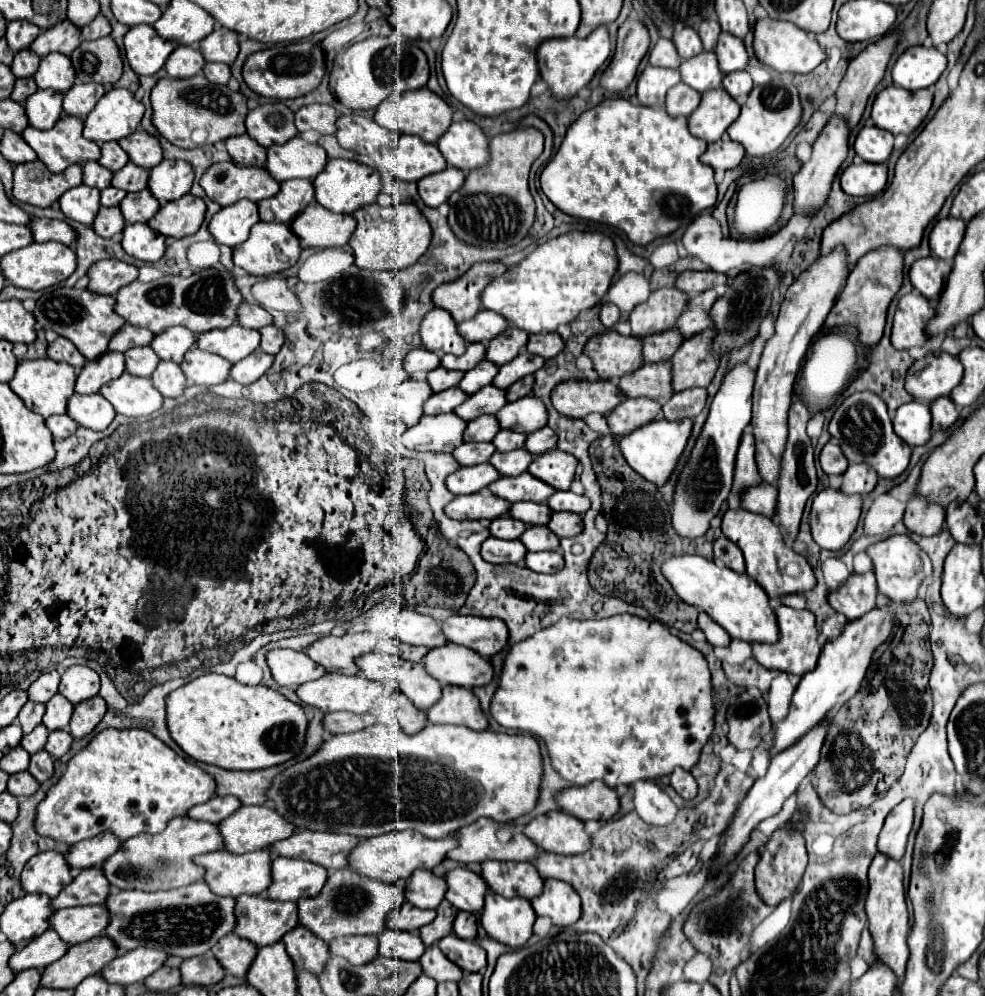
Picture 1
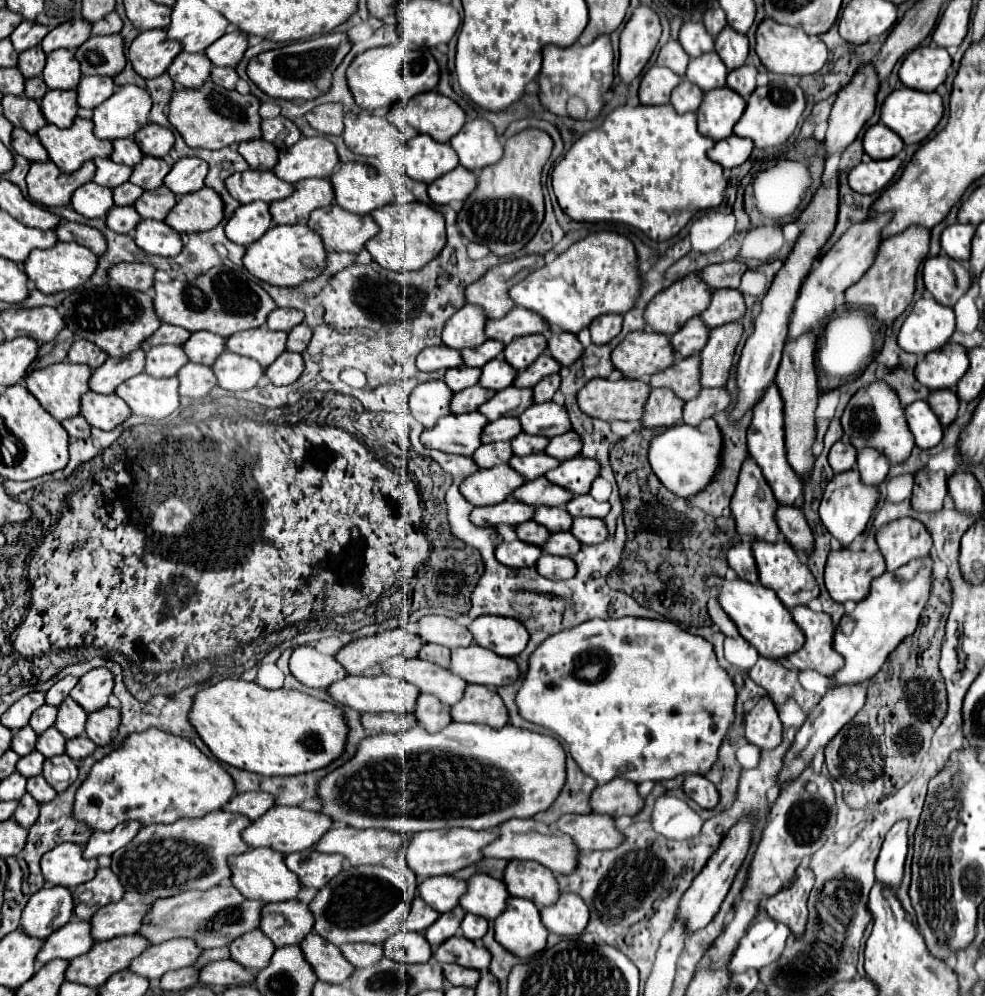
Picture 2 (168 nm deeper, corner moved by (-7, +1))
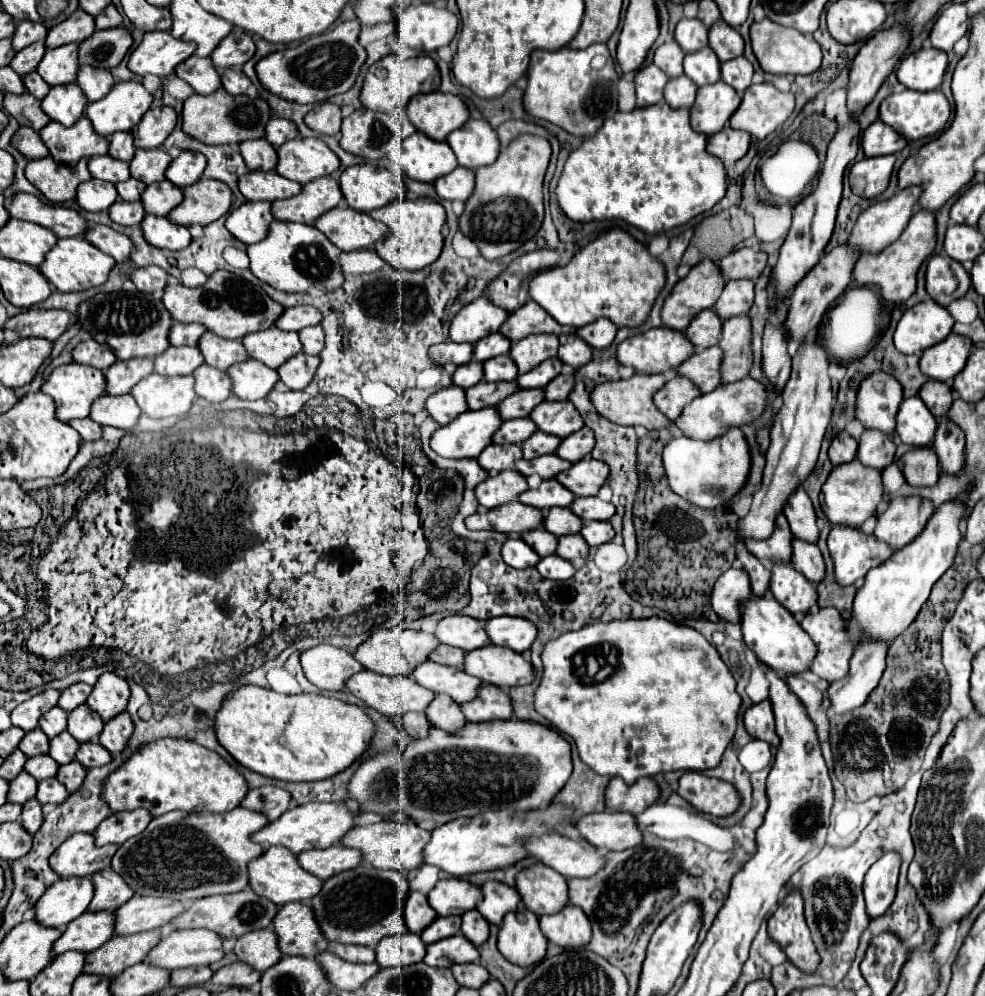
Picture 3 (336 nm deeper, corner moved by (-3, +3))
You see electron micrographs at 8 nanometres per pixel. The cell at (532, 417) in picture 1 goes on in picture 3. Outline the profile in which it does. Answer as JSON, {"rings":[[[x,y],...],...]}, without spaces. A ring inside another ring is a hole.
{"rings":[[[543,401],[531,411],[529,419],[539,431],[557,435],[561,439],[583,427],[583,419],[571,401]]]}

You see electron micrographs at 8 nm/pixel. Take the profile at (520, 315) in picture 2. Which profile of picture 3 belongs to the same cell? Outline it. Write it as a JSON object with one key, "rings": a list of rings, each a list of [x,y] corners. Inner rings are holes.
{"rings":[[[527,301],[523,307],[519,307],[515,313],[507,315],[505,323],[499,327],[499,333],[503,333],[509,341],[519,341],[531,333],[575,333],[573,327],[559,325],[545,309],[541,309],[535,301]]]}

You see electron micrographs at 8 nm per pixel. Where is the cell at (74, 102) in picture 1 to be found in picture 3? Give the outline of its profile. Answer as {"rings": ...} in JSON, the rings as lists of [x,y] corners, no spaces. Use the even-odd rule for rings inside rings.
{"rings":[[[85,65],[77,71],[77,85],[83,89],[87,101],[93,103],[93,101],[99,101],[101,97],[105,97],[107,91],[111,91],[111,87],[115,85],[115,81],[107,69],[97,69],[97,67]]]}

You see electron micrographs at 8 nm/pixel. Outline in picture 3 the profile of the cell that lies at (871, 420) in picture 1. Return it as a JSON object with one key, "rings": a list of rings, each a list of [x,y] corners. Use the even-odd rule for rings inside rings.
{"rings":[[[873,373],[859,385],[855,419],[865,429],[877,429],[887,435],[895,435],[895,417],[903,401],[903,389],[899,381],[887,373]]]}

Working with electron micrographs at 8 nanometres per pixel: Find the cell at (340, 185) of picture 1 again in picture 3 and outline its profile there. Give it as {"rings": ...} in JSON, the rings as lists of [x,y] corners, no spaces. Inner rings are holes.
{"rings":[[[377,165],[347,167],[339,177],[339,187],[347,205],[361,213],[385,207],[397,199],[391,173]]]}

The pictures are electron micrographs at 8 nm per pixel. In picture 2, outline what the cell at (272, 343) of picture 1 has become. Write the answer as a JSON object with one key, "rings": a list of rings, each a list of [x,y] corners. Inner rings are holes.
{"rings":[[[301,323],[301,325],[297,325],[293,331],[289,331],[289,351],[295,351],[295,353],[303,353],[305,349],[307,349],[307,345],[309,345],[309,341],[311,341],[311,337],[313,337],[313,331],[305,325],[305,323]]]}

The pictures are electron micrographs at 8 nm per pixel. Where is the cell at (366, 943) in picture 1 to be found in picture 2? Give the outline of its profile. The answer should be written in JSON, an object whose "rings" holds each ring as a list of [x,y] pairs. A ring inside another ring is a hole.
{"rings":[[[349,943],[339,947],[347,961],[355,967],[371,967],[381,961],[383,947],[381,945],[367,945],[367,943]]]}

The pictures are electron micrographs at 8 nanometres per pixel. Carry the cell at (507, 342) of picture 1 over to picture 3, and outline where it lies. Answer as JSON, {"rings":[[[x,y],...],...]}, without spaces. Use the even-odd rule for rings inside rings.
{"rings":[[[527,335],[511,345],[511,359],[519,367],[519,373],[527,373],[541,361],[555,357],[559,339],[555,335]]]}

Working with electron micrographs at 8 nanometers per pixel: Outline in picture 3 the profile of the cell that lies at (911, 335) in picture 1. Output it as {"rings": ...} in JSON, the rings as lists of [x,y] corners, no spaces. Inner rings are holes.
{"rings":[[[925,299],[907,309],[895,331],[895,347],[901,353],[921,353],[947,339],[953,317],[933,299]]]}

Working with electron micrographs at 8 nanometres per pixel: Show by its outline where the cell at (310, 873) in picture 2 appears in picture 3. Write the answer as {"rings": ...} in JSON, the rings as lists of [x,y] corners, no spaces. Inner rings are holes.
{"rings":[[[333,845],[327,849],[303,851],[297,855],[297,861],[305,871],[313,873],[321,881],[327,881],[335,873],[357,867],[361,863],[361,853],[355,849],[341,847],[341,845]]]}

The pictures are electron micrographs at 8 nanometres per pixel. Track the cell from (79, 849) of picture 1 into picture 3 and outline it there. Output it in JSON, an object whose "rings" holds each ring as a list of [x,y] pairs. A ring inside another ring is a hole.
{"rings":[[[135,809],[129,813],[113,813],[95,829],[95,845],[103,847],[109,843],[123,845],[129,837],[139,835],[149,825],[151,815],[147,809]]]}

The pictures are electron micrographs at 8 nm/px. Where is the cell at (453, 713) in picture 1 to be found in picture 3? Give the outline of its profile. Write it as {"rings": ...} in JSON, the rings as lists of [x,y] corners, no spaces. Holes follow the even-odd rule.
{"rings":[[[481,685],[477,697],[473,701],[463,703],[461,709],[467,721],[473,723],[491,721],[491,719],[509,719],[513,713],[509,695],[495,685]]]}

